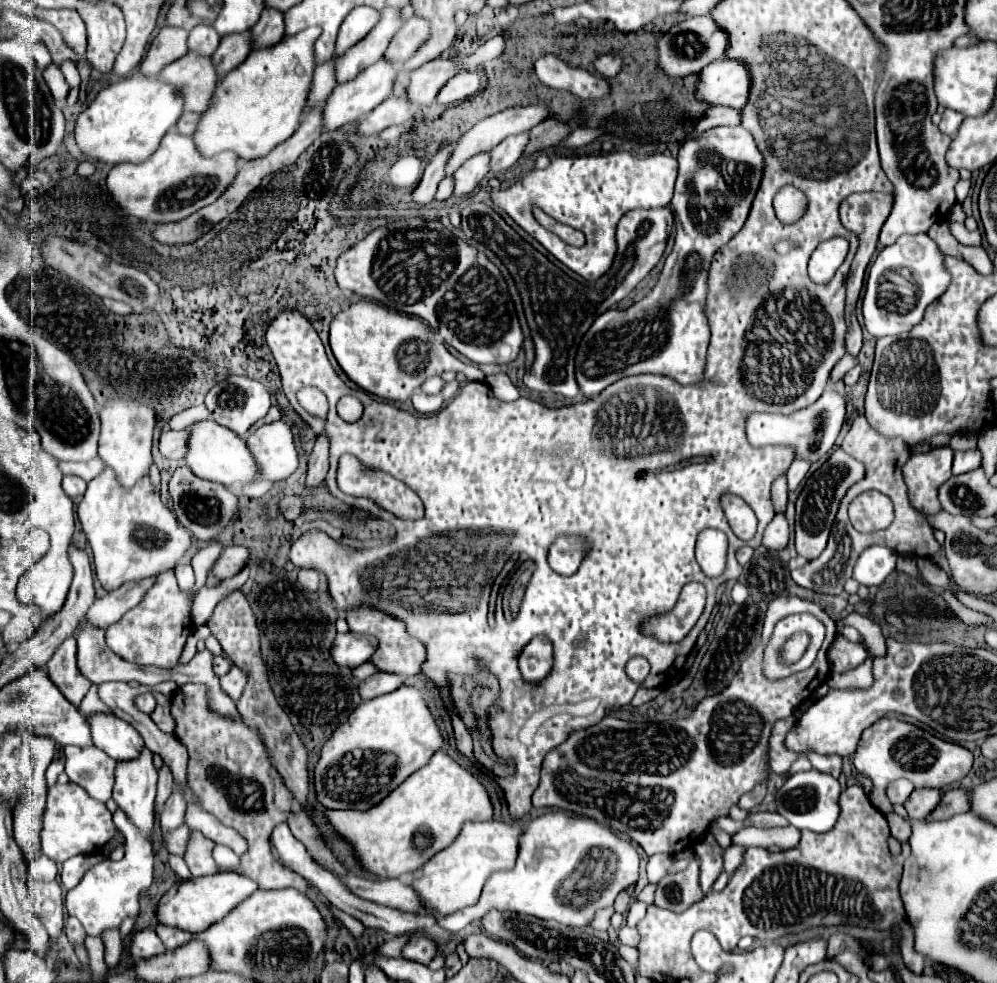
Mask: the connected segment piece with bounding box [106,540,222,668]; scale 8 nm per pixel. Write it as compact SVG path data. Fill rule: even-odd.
M210 542L194 556L194 572L196 572L196 584L192 592L180 590L176 584L174 572L164 572L156 578L154 586L146 592L142 602L128 610L116 624L112 624L106 630L106 642L108 646L120 654L124 660L144 666L158 666L158 668L174 668L180 664L180 656L186 644L186 638L192 630L192 618L190 618L190 606L192 598L198 594L198 590L204 586L208 570L218 560L218 554L222 550L222 544Z

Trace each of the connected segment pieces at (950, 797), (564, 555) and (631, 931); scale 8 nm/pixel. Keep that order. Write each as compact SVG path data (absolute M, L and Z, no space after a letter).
M958 788L958 790L950 790L942 796L940 804L936 806L936 810L932 810L926 820L948 820L954 814L962 814L970 810L970 802L968 802L968 792Z
M560 536L548 554L550 568L560 576L572 576L578 570L578 564L584 558L586 542L578 537Z
M622 926L618 930L618 938L622 944L628 944L628 946L636 946L636 942L640 940L640 934L636 928L630 928L630 926Z

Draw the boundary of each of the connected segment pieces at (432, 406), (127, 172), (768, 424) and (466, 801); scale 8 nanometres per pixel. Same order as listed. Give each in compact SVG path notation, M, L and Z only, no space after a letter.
M416 392L412 396L412 404L420 414L434 414L444 406L444 398L440 398L440 394L438 396L428 396L428 394Z
M168 132L158 150L142 164L118 164L108 172L106 186L112 200L134 218L142 222L166 224L178 222L196 210L212 204L230 184L236 174L238 158L230 152L220 152L212 158L196 154L190 136Z
M824 392L812 406L796 410L792 414L768 414L756 412L746 418L746 438L752 446L790 446L794 450L794 460L806 460L816 464L834 446L838 432L844 424L846 402L838 392Z
M438 750L424 768L412 774L412 778L406 778L406 782L402 782L396 790L392 790L392 794L388 794L388 798L376 806L368 810L326 810L324 816L336 834L352 846L362 870L378 878L400 878L402 874L420 870L436 852L450 846L466 820L490 820L492 802L486 788L468 770L458 766L446 752Z

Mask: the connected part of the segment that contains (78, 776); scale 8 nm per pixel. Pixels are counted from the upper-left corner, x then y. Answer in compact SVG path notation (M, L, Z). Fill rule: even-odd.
M66 746L66 774L92 798L106 802L112 796L116 760L96 746Z

